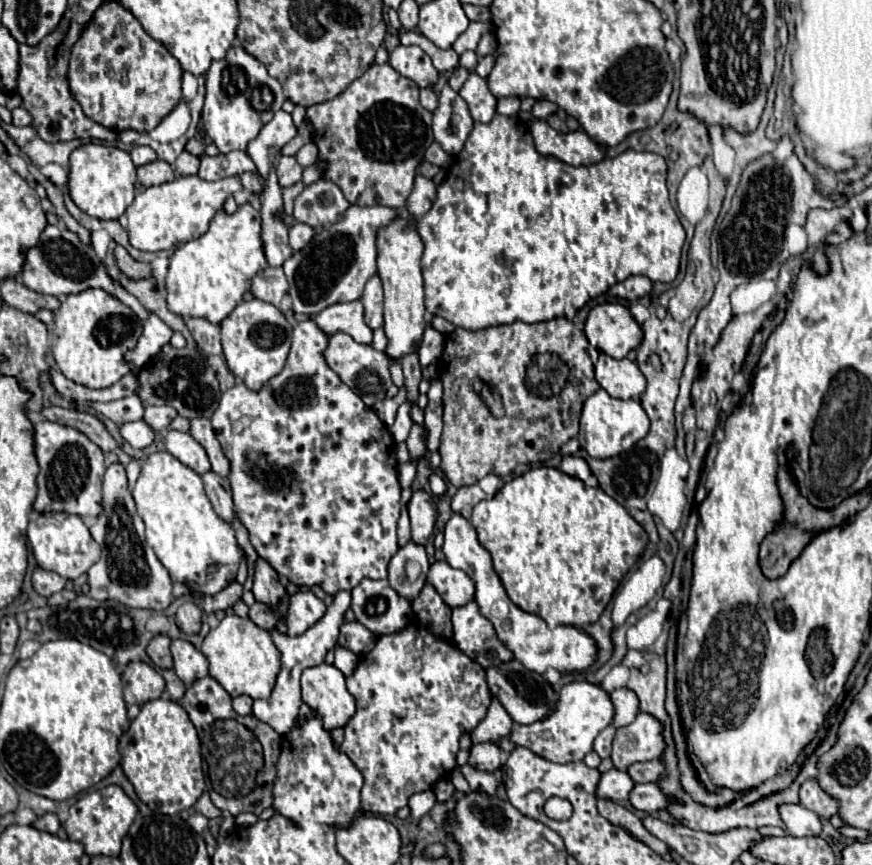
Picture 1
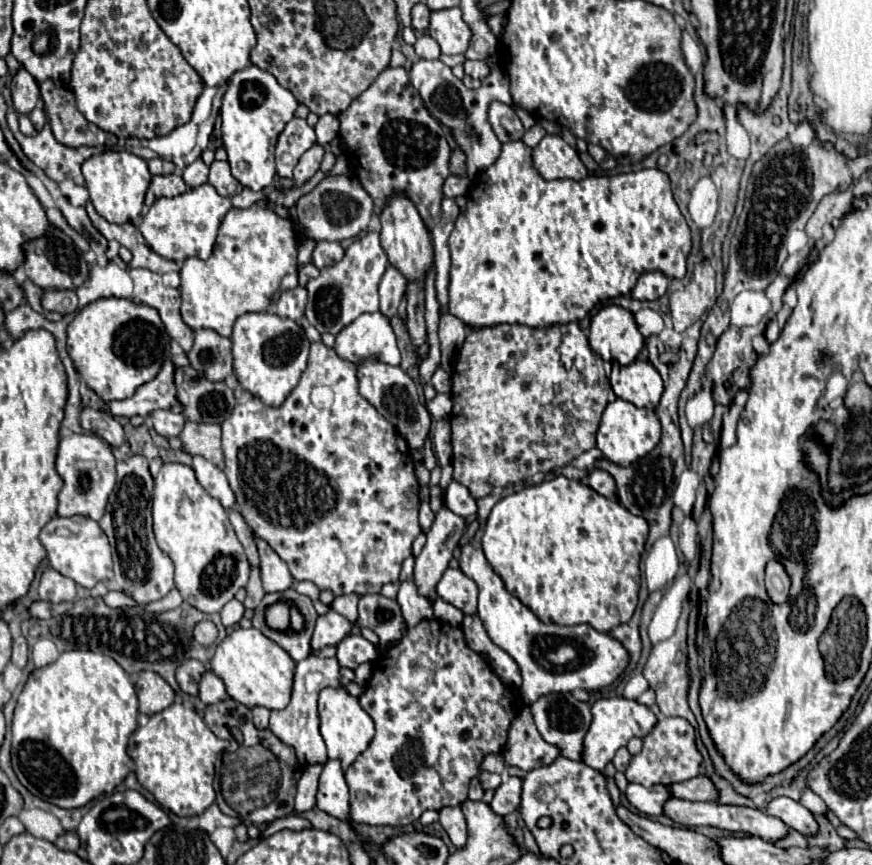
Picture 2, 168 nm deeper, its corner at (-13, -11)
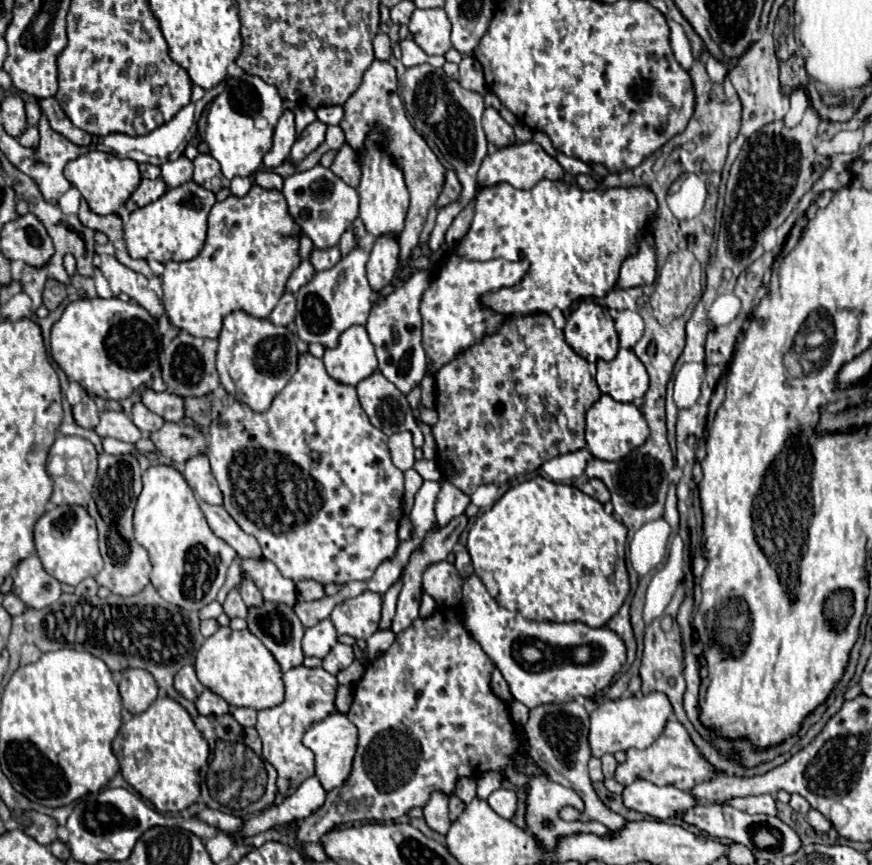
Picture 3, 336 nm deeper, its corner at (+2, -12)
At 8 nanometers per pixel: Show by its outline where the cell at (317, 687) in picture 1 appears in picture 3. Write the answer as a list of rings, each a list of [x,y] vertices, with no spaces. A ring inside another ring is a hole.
[[[332,713],[326,719],[314,723],[310,731],[306,731],[304,745],[310,747],[316,755],[316,777],[320,779],[320,783],[326,791],[342,787],[346,783],[346,779],[352,771],[356,741],[358,741],[358,729],[354,723],[348,721],[348,717],[344,713]]]

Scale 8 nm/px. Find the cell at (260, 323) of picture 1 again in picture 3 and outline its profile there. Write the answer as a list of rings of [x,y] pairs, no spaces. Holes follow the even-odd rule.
[[[234,311],[224,319],[218,343],[220,347],[216,353],[216,371],[220,375],[222,387],[236,401],[246,403],[252,411],[268,411],[272,399],[296,373],[296,335],[286,327],[276,327],[268,319],[258,319],[244,311]]]

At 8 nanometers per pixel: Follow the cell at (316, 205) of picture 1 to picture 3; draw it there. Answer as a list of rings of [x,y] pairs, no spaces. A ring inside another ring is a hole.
[[[316,165],[308,171],[292,173],[284,181],[282,189],[290,215],[302,227],[302,231],[312,239],[314,249],[328,249],[336,247],[340,235],[352,225],[358,217],[358,193],[350,185],[346,185],[340,177],[336,177],[330,169]]]

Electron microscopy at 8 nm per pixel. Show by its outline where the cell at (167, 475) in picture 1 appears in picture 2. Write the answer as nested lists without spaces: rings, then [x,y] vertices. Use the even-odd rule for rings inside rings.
[[[163,464],[155,476],[151,510],[157,544],[175,564],[175,586],[183,600],[205,614],[219,612],[247,584],[251,570],[221,502],[203,490],[191,466]]]

